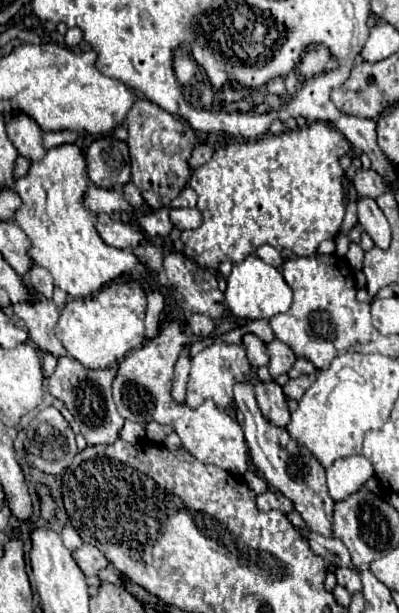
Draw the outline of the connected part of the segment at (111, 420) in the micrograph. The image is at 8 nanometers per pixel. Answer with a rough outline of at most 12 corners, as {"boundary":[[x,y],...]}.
{"boundary":[[60,356],[48,392],[88,444],[112,444],[124,418],[112,400],[116,368]]}

